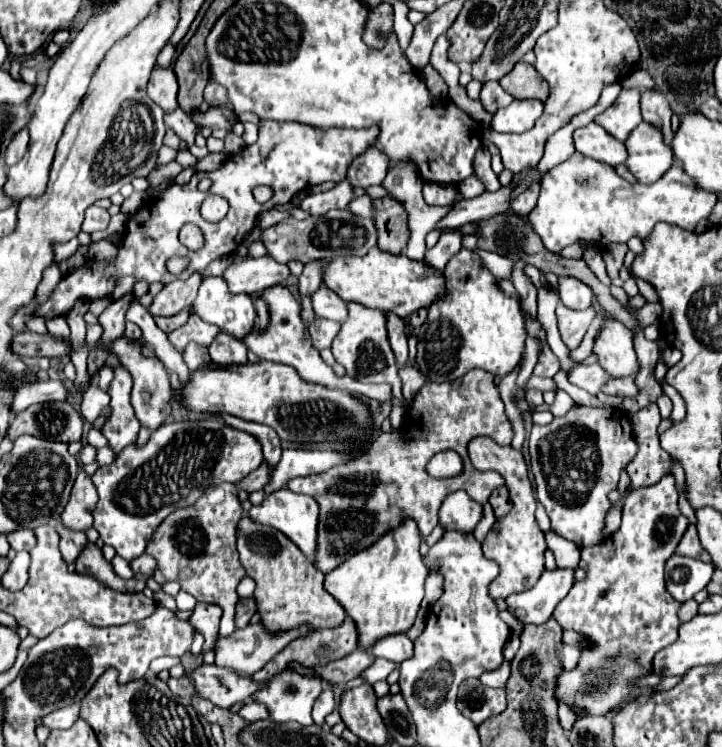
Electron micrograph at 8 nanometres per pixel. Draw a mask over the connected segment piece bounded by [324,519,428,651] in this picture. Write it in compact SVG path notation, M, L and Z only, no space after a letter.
M406 521L400 529L386 533L376 545L364 553L352 555L344 565L326 575L324 589L344 607L346 615L356 623L358 647L368 651L388 635L406 633L416 619L420 601L424 597L424 581L428 569L418 553L420 533L414 521Z

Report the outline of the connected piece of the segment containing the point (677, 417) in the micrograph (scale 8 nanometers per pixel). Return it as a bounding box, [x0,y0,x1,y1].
[664,383,686,423]

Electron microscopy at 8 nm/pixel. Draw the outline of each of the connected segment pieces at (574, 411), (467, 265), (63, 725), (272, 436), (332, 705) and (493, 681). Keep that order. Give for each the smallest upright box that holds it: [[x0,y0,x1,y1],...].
[[530,405,638,547],[418,249,524,381],[42,705,80,729],[222,415,282,459],[312,683,336,725],[480,661,510,687]]

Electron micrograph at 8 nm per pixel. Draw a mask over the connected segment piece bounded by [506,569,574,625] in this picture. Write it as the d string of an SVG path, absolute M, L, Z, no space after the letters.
M556 569L544 571L540 581L522 593L510 595L506 599L508 611L518 617L524 625L540 625L548 621L554 613L554 607L562 601L562 597L570 591L574 583L574 571L570 569Z

